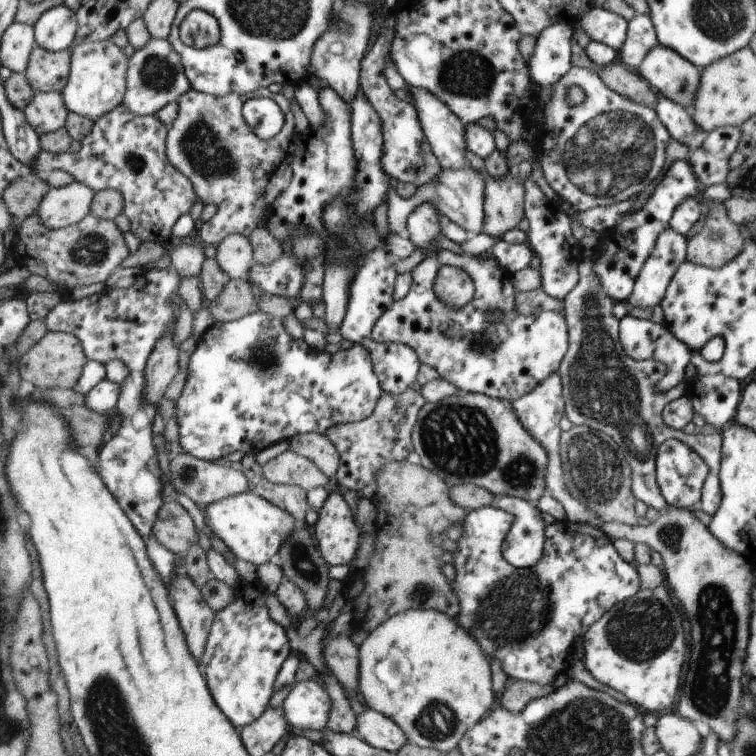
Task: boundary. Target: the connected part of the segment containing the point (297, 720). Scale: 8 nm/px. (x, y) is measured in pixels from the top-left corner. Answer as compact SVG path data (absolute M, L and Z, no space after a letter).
M319 679L293 684L282 702L285 720L299 730L325 730L332 701Z

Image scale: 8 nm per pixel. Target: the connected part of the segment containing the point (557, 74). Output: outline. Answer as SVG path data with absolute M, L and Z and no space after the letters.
M565 23L548 26L536 38L529 72L537 86L549 88L571 69L569 66L571 28Z

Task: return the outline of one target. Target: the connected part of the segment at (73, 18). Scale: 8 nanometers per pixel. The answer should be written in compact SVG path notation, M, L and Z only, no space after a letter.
M61 2L35 24L37 46L50 51L72 49L80 27L76 11Z

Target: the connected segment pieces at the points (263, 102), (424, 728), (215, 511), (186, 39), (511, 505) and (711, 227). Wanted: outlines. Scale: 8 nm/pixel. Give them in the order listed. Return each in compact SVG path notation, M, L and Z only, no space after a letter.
M266 97L245 101L243 115L245 122L252 127L252 130L261 139L268 139L274 128L284 121L280 107Z
M409 609L389 617L387 621L377 625L375 629L369 632L367 638L360 644L359 648L359 686L357 696L367 709L384 714L397 723L402 731L407 735L409 744L434 748L447 754L452 748L459 745L463 740L464 734L476 724L477 721L483 719L483 716L489 712L491 704L493 704L493 692L491 692L491 676L489 676L489 662L483 656L483 646L469 634L468 630L460 625L455 619L449 618L448 615L441 611L433 609Z
M249 490L212 502L203 509L207 526L204 530L211 530L233 555L255 567L269 562L271 556L279 552L280 546L292 536L292 530L296 529L297 520L292 514Z
M193 9L179 26L179 37L189 48L205 49L219 42L219 23L212 14L207 14L201 9Z
M495 495L490 506L509 513L515 519L511 524L511 528L509 528L509 532L507 532L507 538L503 542L503 557L518 570L529 570L541 558L544 543L546 524L540 517L538 508L534 503L507 495Z
M704 199L704 223L701 230L686 242L685 261L703 268L718 269L734 260L743 249L744 237L726 213L724 201Z

